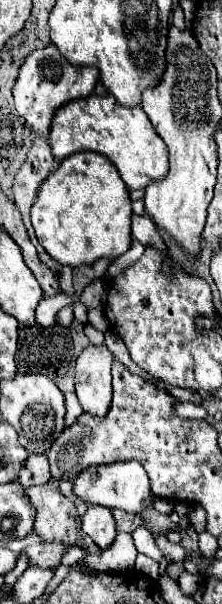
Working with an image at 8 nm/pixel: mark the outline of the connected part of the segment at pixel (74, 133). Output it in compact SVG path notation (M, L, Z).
M109 93L103 97L89 95L61 107L51 123L49 145L57 159L65 159L79 151L95 151L105 155L117 167L127 189L145 189L149 183L165 179L169 171L167 147L147 121L143 109L117 105L115 97Z

